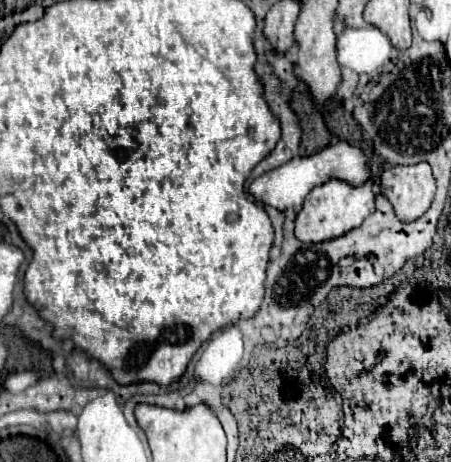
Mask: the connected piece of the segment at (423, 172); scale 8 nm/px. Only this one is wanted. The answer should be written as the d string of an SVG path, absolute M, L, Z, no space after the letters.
M427 162L391 166L381 172L381 194L393 204L401 222L413 222L427 212L435 196L435 178Z

